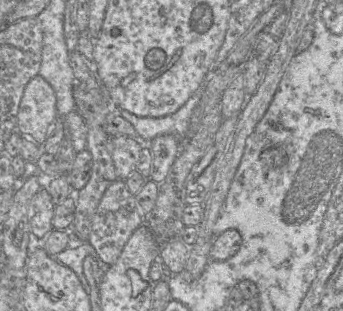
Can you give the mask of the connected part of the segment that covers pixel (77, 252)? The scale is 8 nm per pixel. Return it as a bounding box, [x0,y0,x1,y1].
[55,239,110,294]

